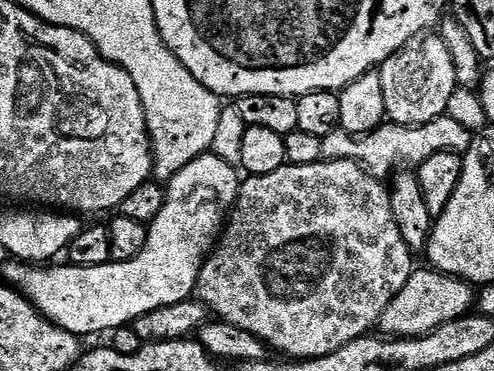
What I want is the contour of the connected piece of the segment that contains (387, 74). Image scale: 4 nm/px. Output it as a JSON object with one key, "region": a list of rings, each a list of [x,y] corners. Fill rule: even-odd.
{"region":[[[439,36],[422,39],[421,53],[416,56],[411,52],[399,51],[391,54],[379,68],[378,74],[383,92],[386,117],[394,124],[400,126],[414,126],[421,122],[431,122],[442,117],[446,108],[455,96],[458,83],[454,60]],[[407,58],[418,62],[425,68],[407,68]]]}

